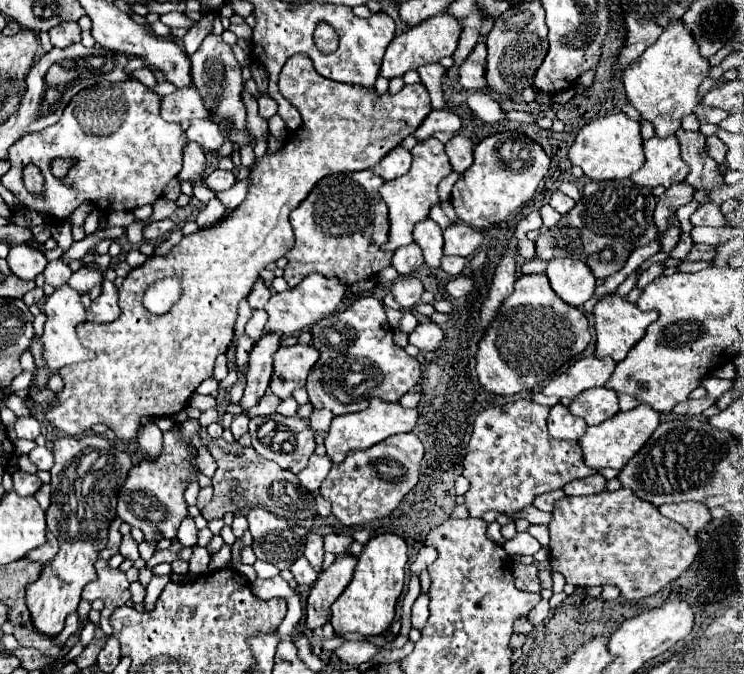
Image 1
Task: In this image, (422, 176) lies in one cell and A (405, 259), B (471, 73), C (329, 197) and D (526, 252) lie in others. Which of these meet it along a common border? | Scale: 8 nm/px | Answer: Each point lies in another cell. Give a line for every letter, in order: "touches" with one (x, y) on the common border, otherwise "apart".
A: touches (402, 246)
B: apart
C: touches (388, 219)
D: apart

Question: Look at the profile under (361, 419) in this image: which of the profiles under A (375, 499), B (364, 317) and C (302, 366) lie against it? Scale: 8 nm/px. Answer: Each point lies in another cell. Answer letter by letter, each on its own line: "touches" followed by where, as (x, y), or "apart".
A: touches (370, 446)
B: touches (367, 406)
C: apart

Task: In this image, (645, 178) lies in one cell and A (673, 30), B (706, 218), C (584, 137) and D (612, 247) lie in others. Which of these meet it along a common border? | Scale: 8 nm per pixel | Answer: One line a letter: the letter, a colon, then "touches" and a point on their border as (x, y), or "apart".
A: touches (664, 137)
B: apart
C: touches (643, 160)
D: touches (638, 184)

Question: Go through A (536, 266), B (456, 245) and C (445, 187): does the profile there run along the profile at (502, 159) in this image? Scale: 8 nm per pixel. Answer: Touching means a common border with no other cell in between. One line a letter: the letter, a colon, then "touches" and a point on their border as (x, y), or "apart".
A: apart
B: touches (471, 226)
C: touches (453, 185)

